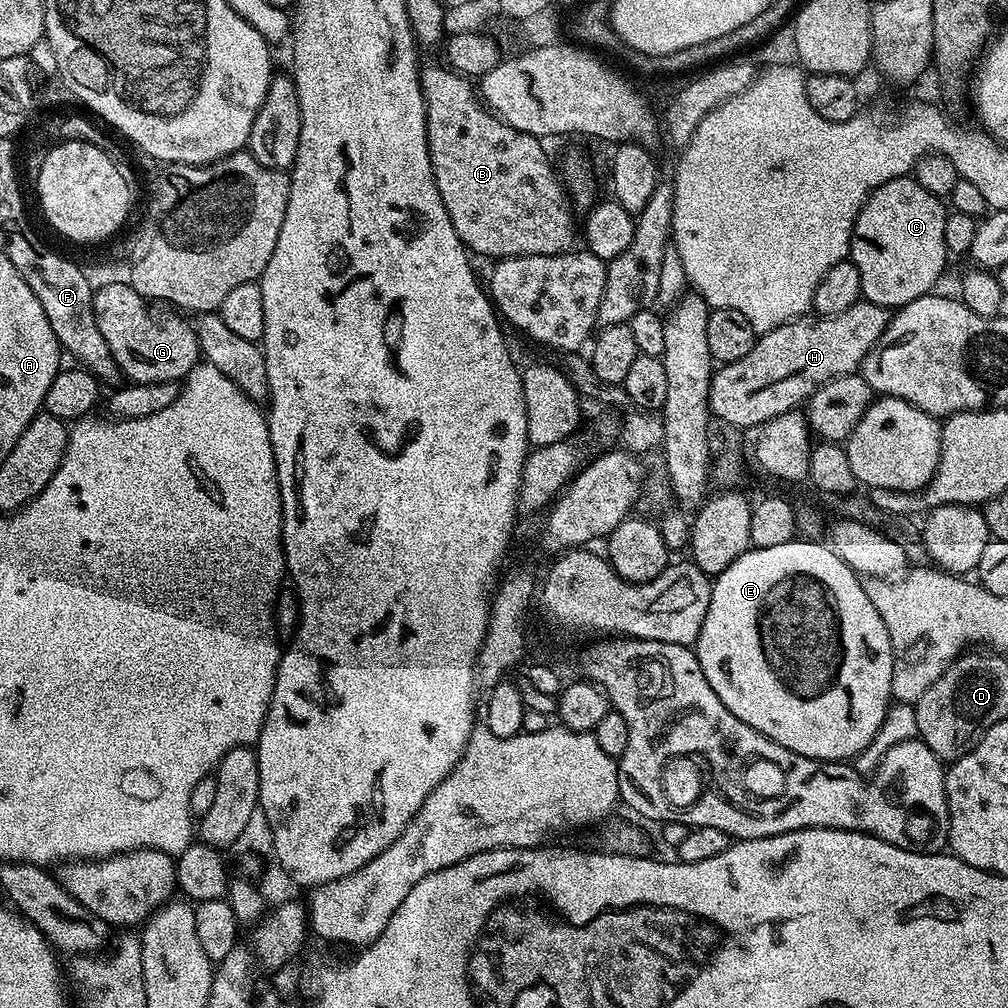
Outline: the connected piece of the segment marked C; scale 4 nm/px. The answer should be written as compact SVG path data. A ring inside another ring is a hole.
M911 175L895 176L890 182L886 182L882 186L873 188L868 193L868 200L862 206L862 210L858 214L858 218L854 222L854 230L852 231L852 247L850 249L850 259L854 262L854 266L858 266L858 278L862 278L861 297L869 300L872 304L877 304L889 310L899 310L905 308L910 302L914 302L914 298L922 298L929 295L933 291L932 288L940 280L940 275L944 272L944 267L948 264L950 253L946 246L946 208L943 208L941 197L930 194L930 190L926 190L926 186L918 186L918 182Z

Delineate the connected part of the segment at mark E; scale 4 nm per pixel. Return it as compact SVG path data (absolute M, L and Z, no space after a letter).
M797 538L782 546L769 548L749 547L720 576L712 580L710 606L706 610L706 618L702 622L702 630L698 634L694 651L702 666L702 674L706 674L706 682L710 682L710 690L722 698L722 706L734 714L746 726L758 730L766 738L778 742L778 746L786 746L794 754L802 754L811 760L827 760L829 762L848 762L860 755L870 746L870 742L884 725L892 698L892 643L886 630L886 622L882 622L882 614L874 610L874 602L866 598L861 577L838 554L832 551L827 543L816 544L812 538Z

